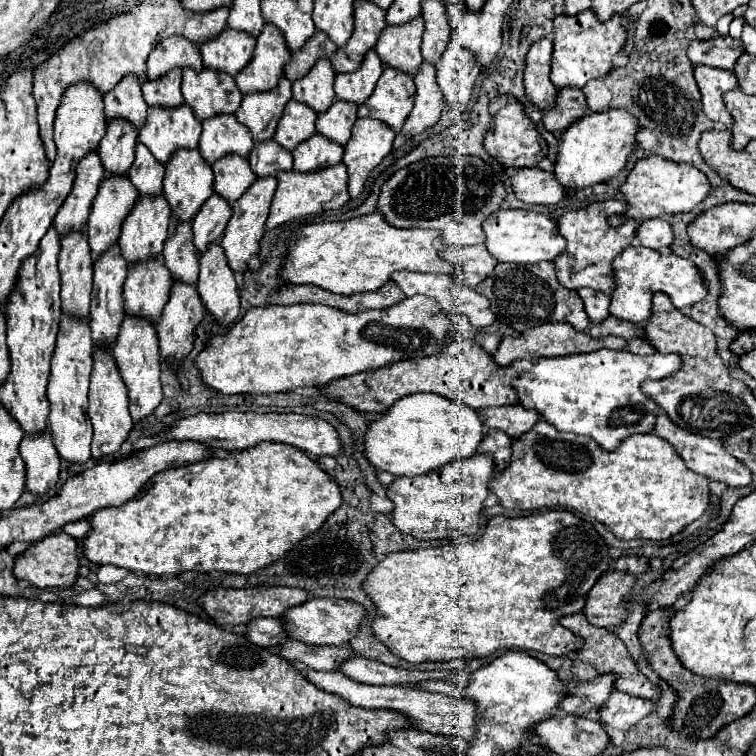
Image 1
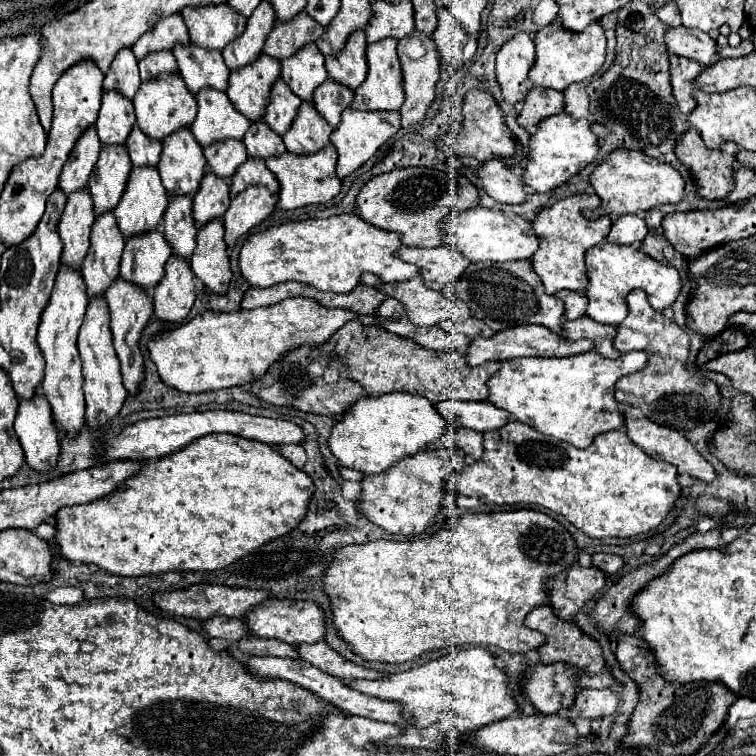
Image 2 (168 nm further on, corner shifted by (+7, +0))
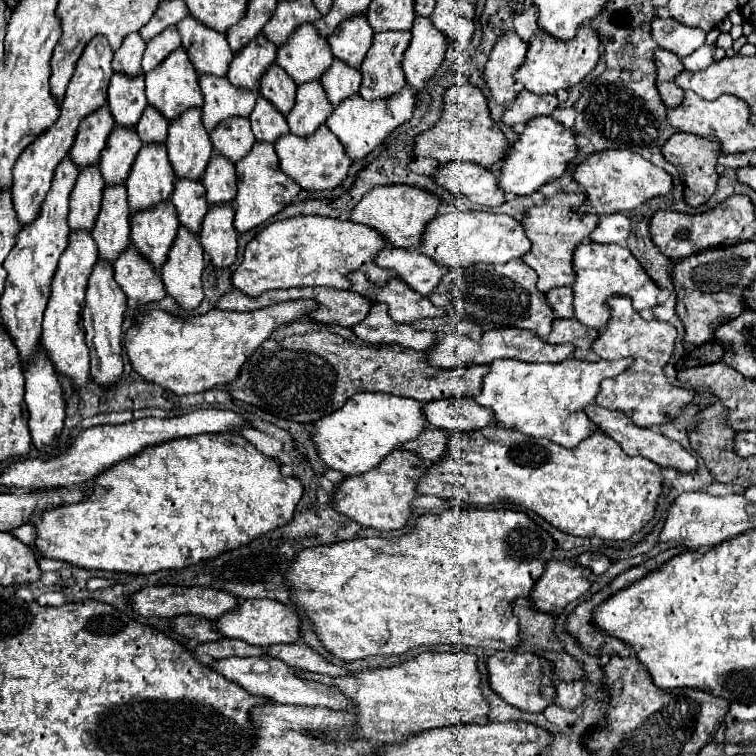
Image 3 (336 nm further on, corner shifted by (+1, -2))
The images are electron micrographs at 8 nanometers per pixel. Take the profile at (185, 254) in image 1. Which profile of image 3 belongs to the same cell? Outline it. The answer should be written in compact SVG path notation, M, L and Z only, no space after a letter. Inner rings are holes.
M177 178L171 202L179 212L179 222L197 234L201 230L201 220L209 210L203 182L189 182L189 178Z

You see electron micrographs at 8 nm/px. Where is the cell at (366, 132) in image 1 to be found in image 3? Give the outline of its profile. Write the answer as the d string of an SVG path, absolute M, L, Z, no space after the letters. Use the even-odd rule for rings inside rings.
M405 84L399 94L393 94L393 98L377 102L365 102L365 98L353 94L353 98L347 98L345 102L341 102L341 106L337 106L331 112L327 126L345 144L351 160L359 160L365 158L377 144L381 144L397 126L407 122L413 114L413 106L415 106L415 94L409 84Z

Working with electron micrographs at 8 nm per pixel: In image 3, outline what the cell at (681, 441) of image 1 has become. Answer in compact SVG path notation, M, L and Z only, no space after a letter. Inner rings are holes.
M585 406L585 414L591 418L591 422L597 426L599 432L607 434L609 438L613 438L627 454L631 456L643 456L647 460L653 460L659 466L667 466L667 468L675 468L679 472L693 472L697 468L697 460L695 456L691 456L681 444L665 438L661 432L657 432L655 428L639 428L635 426L625 414L615 412L615 410L603 410L599 406Z

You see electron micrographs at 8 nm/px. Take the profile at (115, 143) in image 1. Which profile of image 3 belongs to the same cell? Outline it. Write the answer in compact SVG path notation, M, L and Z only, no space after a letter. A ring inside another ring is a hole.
M113 74L107 102L119 126L135 126L147 106L145 74L141 74L141 78L127 78L127 74Z

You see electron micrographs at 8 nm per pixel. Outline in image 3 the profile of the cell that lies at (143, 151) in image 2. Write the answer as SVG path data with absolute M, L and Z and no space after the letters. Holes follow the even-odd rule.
M153 106L145 108L141 120L135 126L135 130L137 130L137 134L139 134L139 138L141 138L143 144L165 142L167 128L169 128L169 122L165 122L165 118L161 118L161 114L157 114L153 110Z

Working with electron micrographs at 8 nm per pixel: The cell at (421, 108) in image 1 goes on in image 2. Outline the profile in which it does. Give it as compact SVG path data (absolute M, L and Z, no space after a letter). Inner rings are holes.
M413 32L411 36L399 40L397 52L399 52L401 66L403 66L403 86L405 86L405 96L407 96L405 104L399 110L401 126L409 128L413 124L419 124L427 116L427 110L431 108L431 104L435 100L435 84L439 80L439 58L437 58L433 40L419 32Z

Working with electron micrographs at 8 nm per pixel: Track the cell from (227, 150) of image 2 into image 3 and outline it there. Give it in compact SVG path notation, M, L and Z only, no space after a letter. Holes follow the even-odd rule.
M229 118L229 122L221 122L221 126L213 130L211 142L217 154L225 156L231 162L237 162L251 150L255 138L247 118Z

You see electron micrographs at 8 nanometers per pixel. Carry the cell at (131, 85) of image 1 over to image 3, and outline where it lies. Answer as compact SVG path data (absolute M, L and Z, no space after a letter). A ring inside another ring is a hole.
M133 32L133 34L125 36L121 48L115 52L113 70L125 72L129 76L141 74L143 72L143 68L141 68L143 52L145 52L145 40L141 38L139 32Z

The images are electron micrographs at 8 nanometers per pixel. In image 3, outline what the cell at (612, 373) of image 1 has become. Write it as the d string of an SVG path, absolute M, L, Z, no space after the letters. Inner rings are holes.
M567 358L559 364L497 360L489 364L489 372L483 378L481 394L475 396L475 400L483 408L489 408L493 412L495 422L507 430L517 430L533 438L547 438L563 448L573 448L597 430L581 408L595 402L599 384L605 378L615 378L631 362L633 358L621 358L613 362L581 362Z

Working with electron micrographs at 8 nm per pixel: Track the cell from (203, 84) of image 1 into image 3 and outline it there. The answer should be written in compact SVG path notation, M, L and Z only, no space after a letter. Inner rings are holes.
M187 14L177 24L177 28L183 40L183 48L187 50L189 60L199 74L227 74L229 62L233 60L233 52L229 50L225 34L205 30L205 26L201 26L201 22L197 22L197 18L193 18L191 14Z

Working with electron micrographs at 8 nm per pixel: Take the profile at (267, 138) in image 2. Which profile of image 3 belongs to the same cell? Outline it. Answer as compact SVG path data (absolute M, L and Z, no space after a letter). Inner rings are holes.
M263 96L257 98L257 106L253 108L253 114L249 116L249 120L251 120L255 138L261 142L275 142L279 136L289 132L285 116L277 112L275 106L269 104L269 100Z

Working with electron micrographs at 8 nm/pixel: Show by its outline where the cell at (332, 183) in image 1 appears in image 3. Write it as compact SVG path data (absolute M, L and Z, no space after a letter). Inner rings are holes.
M319 126L315 134L309 138L301 138L295 134L285 134L275 142L275 150L279 156L281 170L291 176L303 190L333 190L337 188L351 166L351 158L345 154L345 146L337 140L335 134L327 126Z

